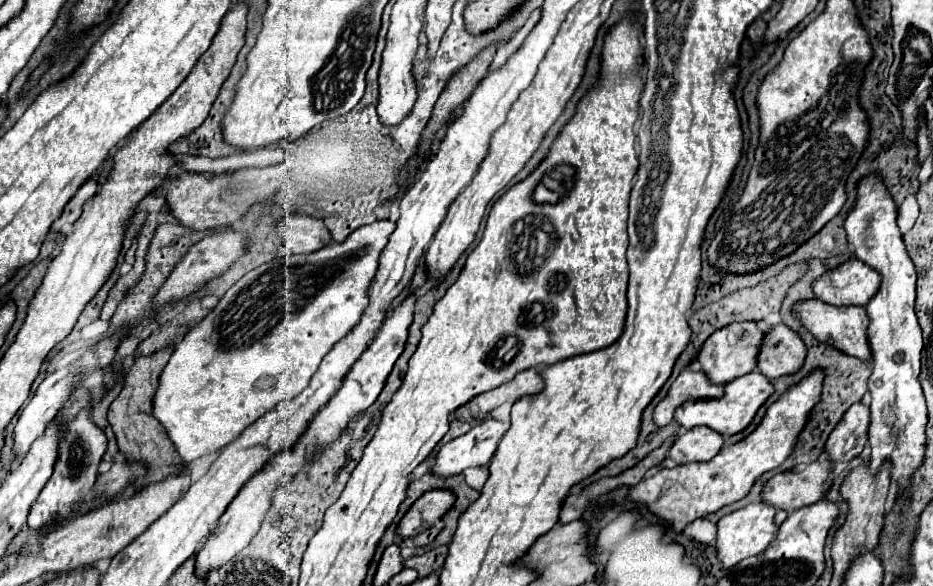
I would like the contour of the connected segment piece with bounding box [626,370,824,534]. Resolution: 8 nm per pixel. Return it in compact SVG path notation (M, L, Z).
M814 370L800 384L792 386L786 394L780 396L778 402L774 402L768 408L764 420L750 436L746 436L738 444L724 446L720 454L710 462L692 462L674 466L670 470L662 468L654 476L632 486L626 498L636 504L644 504L654 516L664 520L676 534L680 534L686 528L686 524L694 522L696 518L704 518L720 510L722 506L742 500L750 492L754 480L758 480L764 472L778 468L790 456L796 444L796 434L800 434L806 416L820 400L822 378L824 378L822 370Z

